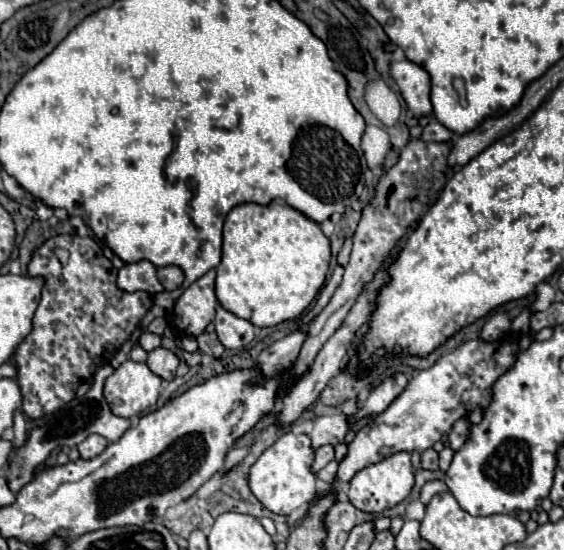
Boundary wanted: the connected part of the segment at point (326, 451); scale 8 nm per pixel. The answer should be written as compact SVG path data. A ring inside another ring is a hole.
M323 445L315 451L315 461L313 461L313 473L321 471L329 461L335 459L335 451L333 451L333 445Z

